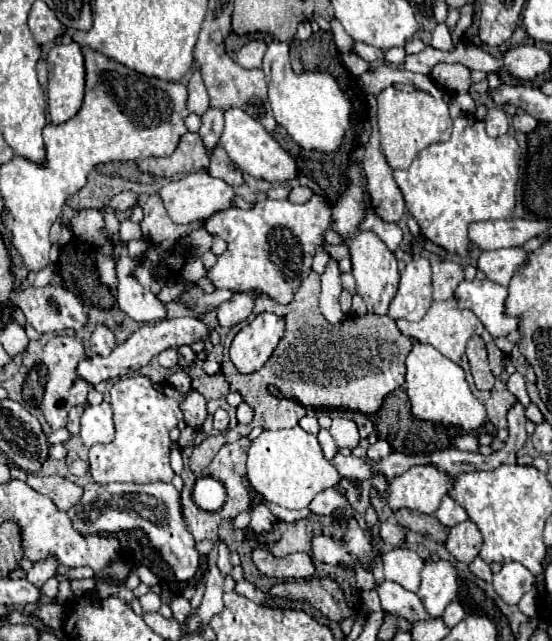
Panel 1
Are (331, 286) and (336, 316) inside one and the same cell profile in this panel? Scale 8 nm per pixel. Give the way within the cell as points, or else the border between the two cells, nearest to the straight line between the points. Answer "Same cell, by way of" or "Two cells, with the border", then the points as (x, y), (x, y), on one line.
Same cell, by way of (329, 309)

